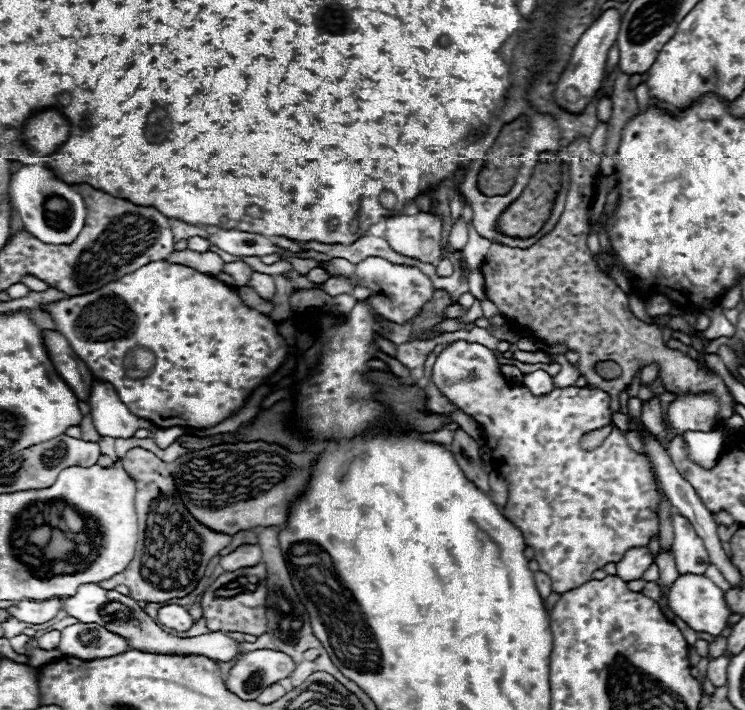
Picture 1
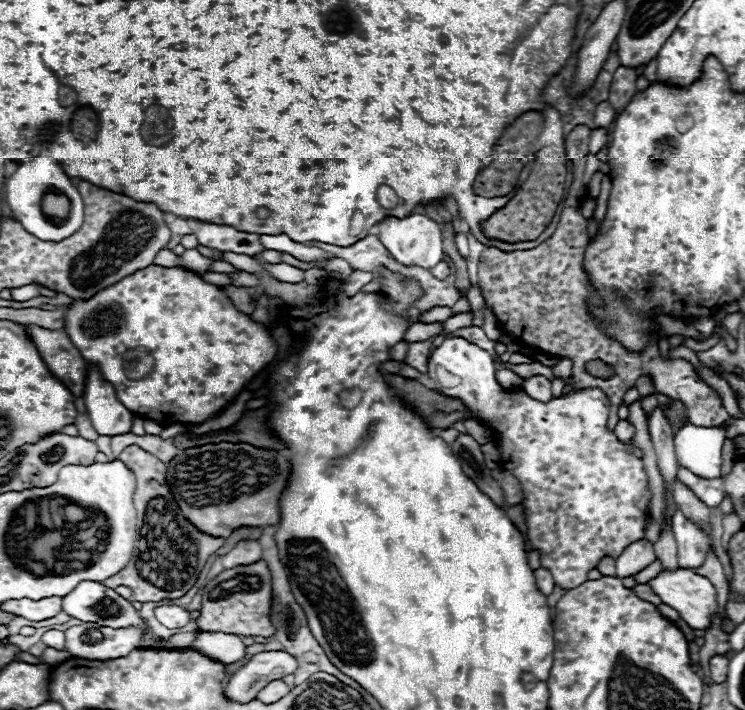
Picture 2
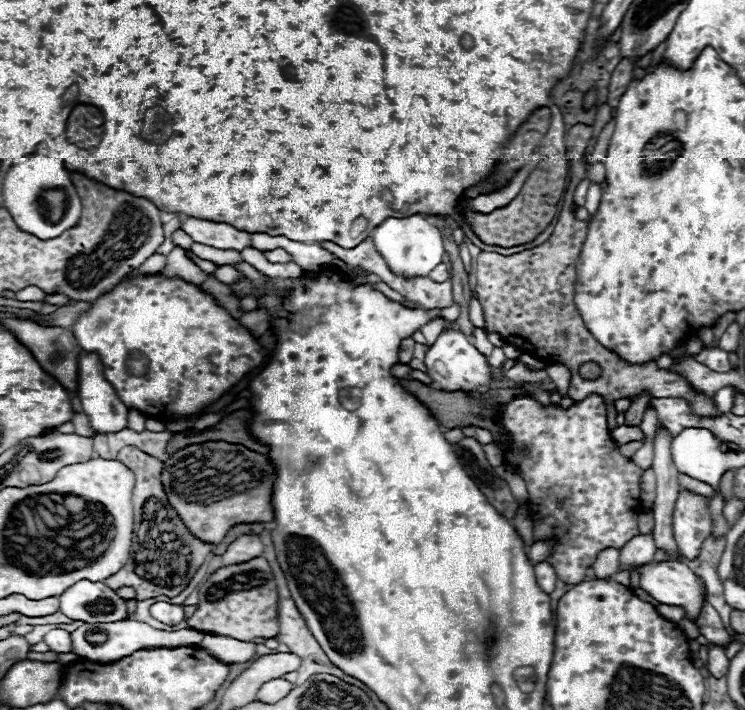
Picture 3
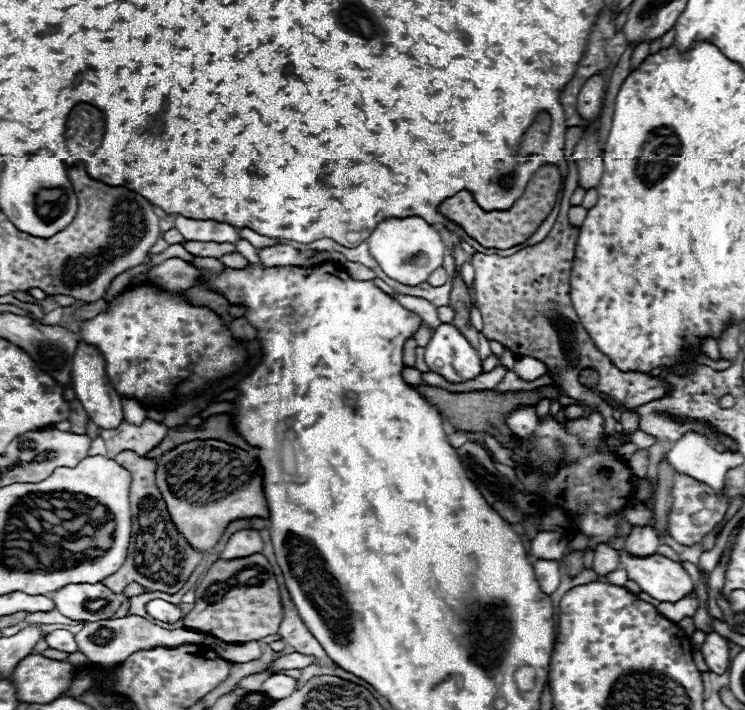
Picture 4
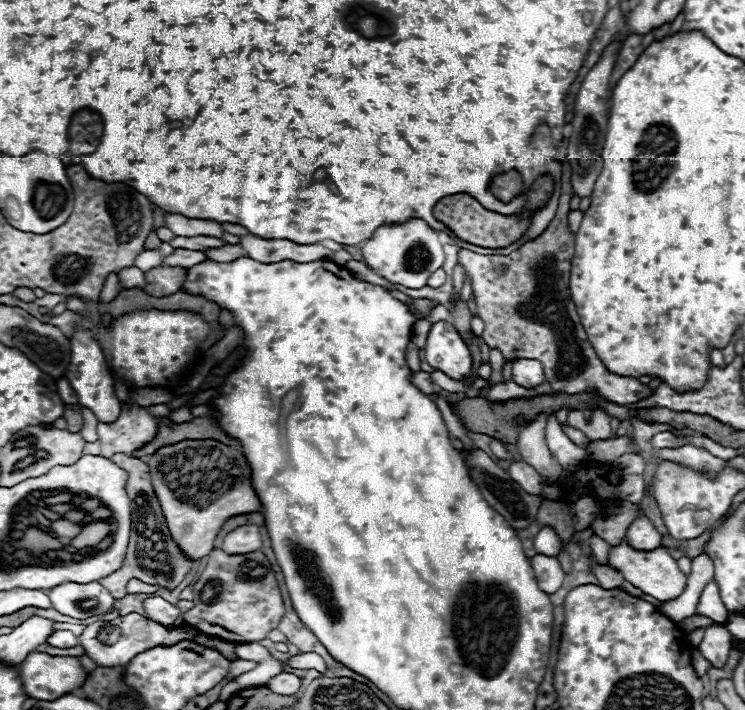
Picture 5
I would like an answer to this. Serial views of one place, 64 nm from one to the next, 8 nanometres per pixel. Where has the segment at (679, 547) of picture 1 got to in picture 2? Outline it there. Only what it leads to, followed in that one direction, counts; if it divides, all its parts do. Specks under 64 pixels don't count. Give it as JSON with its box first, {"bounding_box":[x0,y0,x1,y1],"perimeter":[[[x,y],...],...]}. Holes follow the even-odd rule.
{"bounding_box":[672,510,708,568],"perimeter":[[[680,510],[672,516],[672,534],[678,550],[678,566],[680,568],[700,568],[706,560],[708,538],[702,530],[698,530]]]}

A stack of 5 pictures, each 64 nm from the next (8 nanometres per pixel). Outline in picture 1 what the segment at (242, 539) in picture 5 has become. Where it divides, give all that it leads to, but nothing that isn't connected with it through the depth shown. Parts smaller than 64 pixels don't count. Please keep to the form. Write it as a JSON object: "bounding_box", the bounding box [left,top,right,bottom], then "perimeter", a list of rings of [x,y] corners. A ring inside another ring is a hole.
{"bounding_box":[220,544,260,572],"perimeter":[[[244,544],[244,546],[236,548],[232,554],[222,556],[220,566],[224,568],[224,572],[234,572],[240,568],[256,566],[258,562],[260,562],[260,548],[256,544]]]}

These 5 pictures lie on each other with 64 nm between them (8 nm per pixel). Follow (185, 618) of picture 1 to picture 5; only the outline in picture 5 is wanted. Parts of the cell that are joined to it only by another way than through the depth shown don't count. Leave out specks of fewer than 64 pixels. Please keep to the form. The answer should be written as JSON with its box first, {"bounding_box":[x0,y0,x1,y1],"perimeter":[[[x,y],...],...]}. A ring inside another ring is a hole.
{"bounding_box":[144,596,180,626],"perimeter":[[[158,596],[144,600],[144,610],[146,610],[148,618],[152,618],[154,622],[160,622],[162,626],[172,626],[180,616],[180,610],[174,604],[170,604]]]}

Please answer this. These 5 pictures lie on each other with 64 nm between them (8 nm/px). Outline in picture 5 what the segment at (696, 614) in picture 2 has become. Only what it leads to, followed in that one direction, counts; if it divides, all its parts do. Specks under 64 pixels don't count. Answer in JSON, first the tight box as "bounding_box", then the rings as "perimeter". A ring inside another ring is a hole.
{"bounding_box":[610,542,686,602],"perimeter":[[[624,542],[616,548],[610,548],[610,566],[622,572],[624,580],[628,580],[636,588],[640,588],[644,594],[654,596],[660,602],[678,598],[686,588],[686,574],[680,572],[676,560],[662,548],[656,548],[652,552],[638,552],[638,550],[632,550],[628,542]]]}

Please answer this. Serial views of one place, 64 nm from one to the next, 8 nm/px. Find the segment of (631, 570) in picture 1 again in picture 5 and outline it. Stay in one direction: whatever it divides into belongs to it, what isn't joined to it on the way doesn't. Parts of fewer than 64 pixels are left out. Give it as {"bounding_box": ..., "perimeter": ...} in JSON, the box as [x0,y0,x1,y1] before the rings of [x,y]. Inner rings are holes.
{"bounding_box":[628,518,660,552],"perimeter":[[[638,518],[636,522],[630,524],[628,528],[628,544],[634,548],[634,550],[644,550],[644,552],[650,552],[650,550],[656,550],[660,548],[660,534],[656,532],[656,528],[652,526],[652,522],[648,518]]]}

